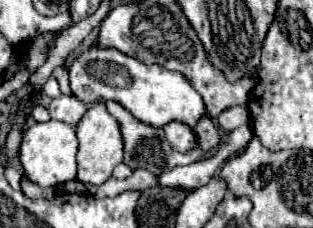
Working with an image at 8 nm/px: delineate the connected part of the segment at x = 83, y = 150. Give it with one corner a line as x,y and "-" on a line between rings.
103,102
91,104
85,116
77,122
77,180
83,184
103,184
111,178
113,168
123,162
123,138
119,130
119,122
107,112

